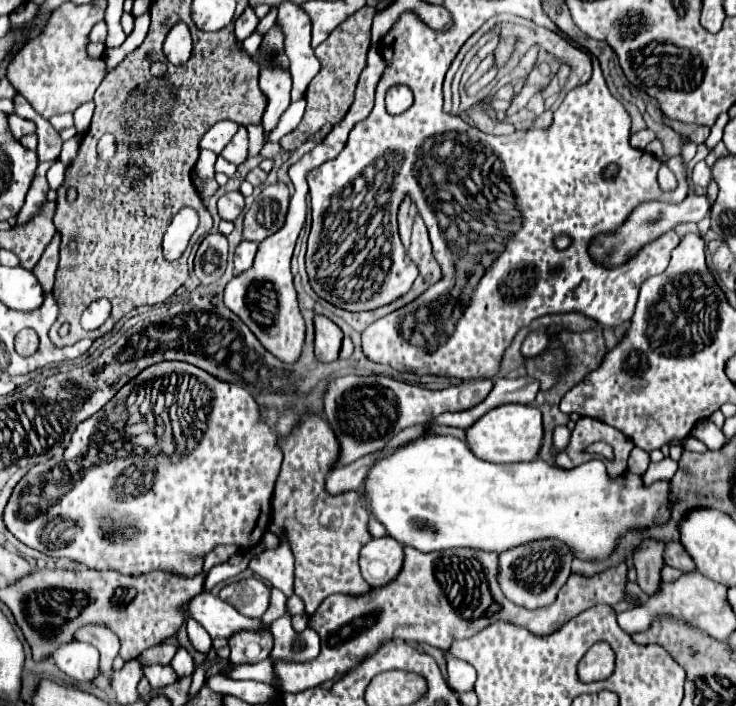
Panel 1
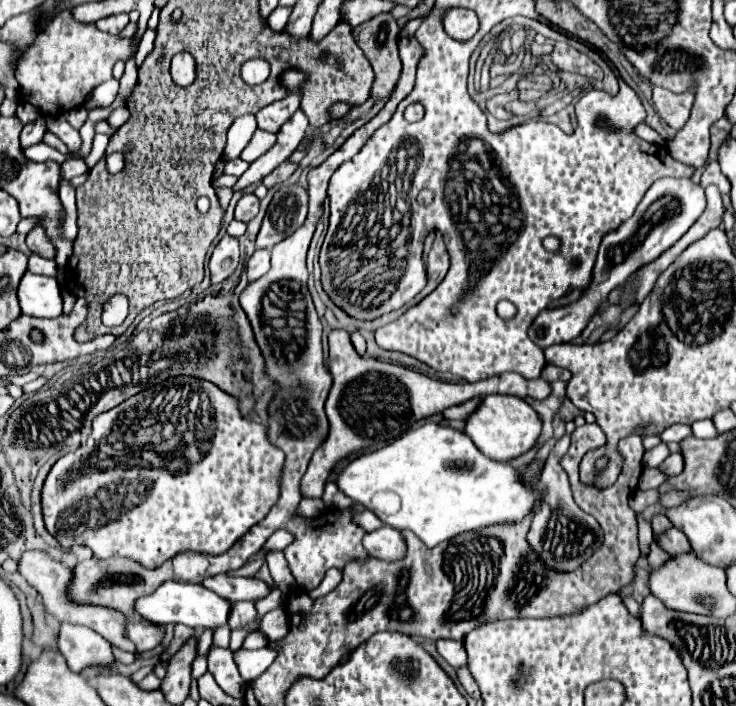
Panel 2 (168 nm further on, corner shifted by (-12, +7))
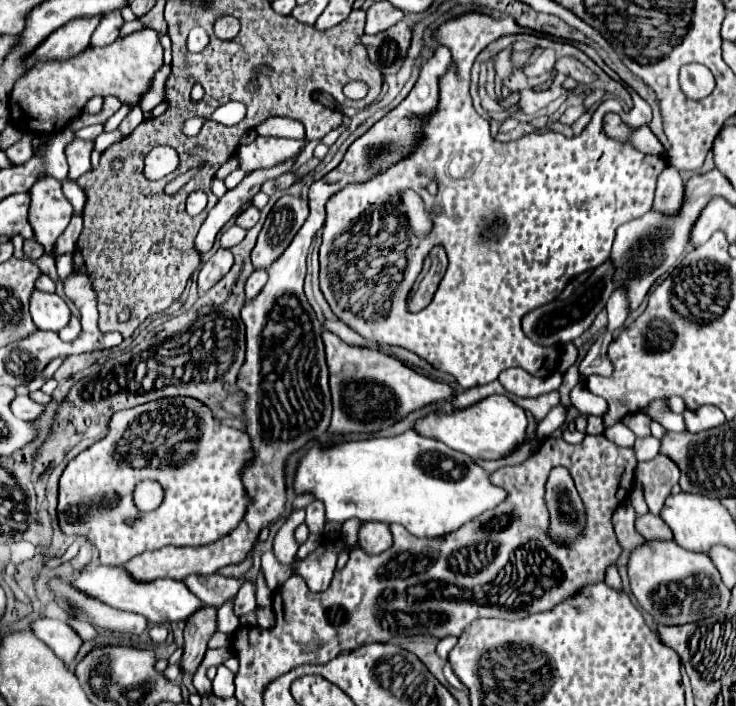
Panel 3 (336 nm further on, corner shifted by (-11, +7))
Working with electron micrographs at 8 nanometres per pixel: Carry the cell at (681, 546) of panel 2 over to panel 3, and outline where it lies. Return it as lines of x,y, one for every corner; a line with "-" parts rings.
651,512
645,516
637,516
635,528
647,540
673,540
667,524
663,524
663,520

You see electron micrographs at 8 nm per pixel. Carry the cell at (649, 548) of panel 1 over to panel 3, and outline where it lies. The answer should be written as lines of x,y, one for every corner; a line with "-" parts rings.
657,454
653,460
637,464
635,478
643,486
649,512
659,514
665,498
671,494
671,488
679,480
679,468
671,458

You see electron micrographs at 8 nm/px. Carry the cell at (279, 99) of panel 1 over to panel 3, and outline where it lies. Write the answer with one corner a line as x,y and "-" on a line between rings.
287,160
287,164
279,164
279,168
267,168
263,172
251,172
245,176
245,180
235,188
229,190
219,202
217,206
209,212
207,220
203,222
197,238
195,238
195,250
199,254
205,254
211,250
215,236
219,234
219,230
233,218
237,216
245,204
251,202
251,198
259,192
259,184
267,178
275,178
283,172
287,172
291,166
295,164
295,160

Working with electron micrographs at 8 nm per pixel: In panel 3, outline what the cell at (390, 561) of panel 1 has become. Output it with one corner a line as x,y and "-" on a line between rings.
363,522
359,528
359,546
367,554
381,554
391,546
391,530
383,522

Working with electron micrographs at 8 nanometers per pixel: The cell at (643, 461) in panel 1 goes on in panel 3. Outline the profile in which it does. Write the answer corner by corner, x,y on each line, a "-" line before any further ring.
635,412
635,414
631,414
631,416
625,416
625,420
621,420
631,432
635,432
635,436
649,436
651,432
649,432
649,424
651,424
651,420
645,416
645,414
641,414
641,412

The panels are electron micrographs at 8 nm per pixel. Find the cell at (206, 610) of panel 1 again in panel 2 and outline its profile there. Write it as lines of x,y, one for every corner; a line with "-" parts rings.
164,582
154,594
144,596
136,602
136,610
150,622
156,624
186,624
194,630
216,630
228,624
232,602
218,596
216,592
204,588
202,584
182,584
182,582

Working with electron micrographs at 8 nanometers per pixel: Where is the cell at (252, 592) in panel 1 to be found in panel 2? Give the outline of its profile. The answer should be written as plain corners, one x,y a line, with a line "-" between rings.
220,574
220,576
206,578
202,584
208,590
218,592
218,596
224,596
226,600
232,600
232,602
240,602
240,600
256,602
260,598
266,598
272,590
270,584
266,584
264,580
230,576
230,574

